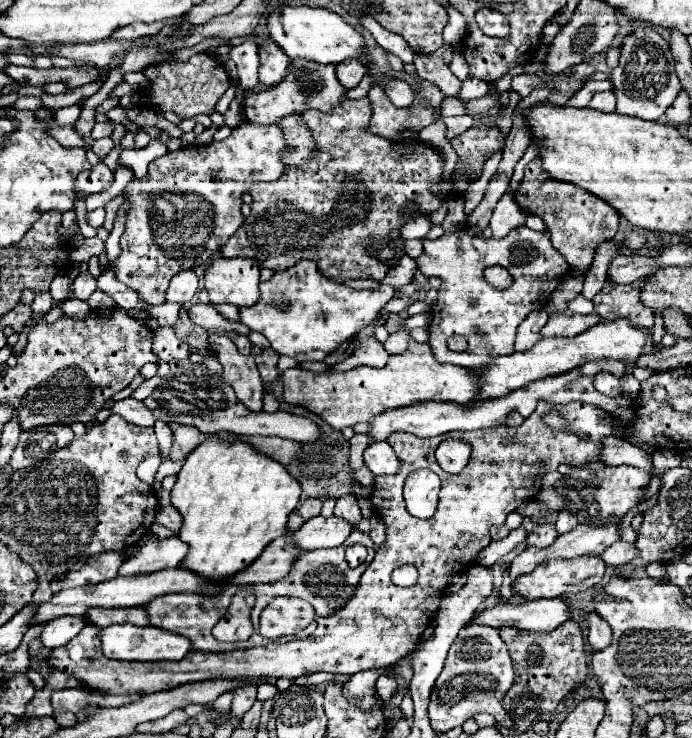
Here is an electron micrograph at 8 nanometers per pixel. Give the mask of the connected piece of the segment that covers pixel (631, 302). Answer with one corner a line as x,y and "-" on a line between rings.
605,284
603,290
595,296
593,304
595,304
595,314
603,322
625,318
635,328
653,330
653,316
643,308
639,290
633,286

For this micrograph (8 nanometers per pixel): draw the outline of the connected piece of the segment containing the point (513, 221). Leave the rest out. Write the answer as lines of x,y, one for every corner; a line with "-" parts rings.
507,190
507,192
501,196
501,200
497,202
489,226
491,226
495,238
503,238
503,236
505,236
507,232
511,232
513,228
523,226
523,224
525,224
525,218
527,218
527,214
525,214
525,212
519,212
519,206
517,206
515,200
513,200
513,192

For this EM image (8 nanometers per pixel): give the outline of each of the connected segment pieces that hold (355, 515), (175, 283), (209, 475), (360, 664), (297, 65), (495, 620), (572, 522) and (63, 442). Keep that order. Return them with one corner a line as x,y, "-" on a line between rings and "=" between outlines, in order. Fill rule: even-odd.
343,494
341,498
337,498
335,516
343,518
343,520
351,520
351,524
359,524
359,520
361,520
361,510
359,510
357,498
355,498
353,494
=
183,270
183,272
173,276
173,280
169,284
169,290
167,290
167,300
185,304
195,296
197,290
199,290
197,274
193,270
=
219,434
207,436
205,442
201,442
185,458
185,464
177,476
179,478
169,492
171,506
183,518
183,526
177,536
189,546
189,552
179,568
189,568
197,576
203,576
203,580
213,584
223,584
223,580
233,578
235,572
239,574
253,560
257,560
269,542
285,536
289,514
297,508
301,496
299,482
285,470
283,464
255,452
255,448
249,448
249,444
241,444
239,438
235,442
225,442
=
539,400
535,412
517,428
495,426
495,428
481,428
481,430
469,430
469,432
455,430
455,432
447,432
443,436
435,436
435,438
427,438
427,440
417,438
417,436
407,436
401,432
395,436
389,436
387,442
395,450
395,454
399,456
401,468
395,476
375,478
375,488
371,492
371,504
387,526
387,540
385,540
385,544
381,544
377,548
377,554
375,554
373,562
367,566
367,570
363,572
351,600
347,600
347,604
343,608
339,608
337,612
333,612
331,616
317,618
317,630
309,638
291,640
287,644
269,644
269,646
261,646
261,648
231,650
231,652
197,652
197,650
191,650
179,662
155,662
155,664
151,664
151,662
107,660
103,656
103,652
99,652
99,632
101,630
91,628
91,624
87,624
69,644
51,650
51,654
47,656
47,666
75,676
83,688
89,688
89,690
101,692
101,694
131,694
131,692
153,694
153,692
177,688
181,684
217,680
217,678
223,678
223,680
237,680
237,678
239,680
243,680
243,678
263,680
263,678
285,676
289,680
295,680
299,676
307,676
307,674
315,674
315,672
357,674
357,672
371,670
371,668
393,666
401,658
415,652
423,630
427,628
427,624
433,620
433,616
437,612
439,600
445,594
445,586
449,584
451,576
459,574
459,572
467,572
471,568
469,560
475,558
475,552
479,552
481,548
485,548
489,544
489,526
503,526
509,512
513,512
517,506
521,506
525,502
531,502
541,488
541,476
547,474
549,470
557,470
561,464
569,464
569,466
577,468
577,466
585,466
585,464
595,462
599,456
599,450
601,450
603,436
617,436
615,426
617,426
617,420
609,412
605,412
593,404
585,404
585,402
551,404
547,400
-
549,410
561,412
565,416
565,420
573,426
573,430
583,432
587,438
579,438
579,436
567,434
567,432
557,432
553,428
545,426
543,414
-
445,438
467,440
473,446
471,460
459,474
447,474
447,472
439,470
439,464
435,460
435,448
-
417,468
429,468
431,472
435,472
441,478
437,512
429,520
413,518
407,512
405,500
403,500
403,482
405,482
407,474
411,470
417,470
-
405,564
415,566
419,572
419,578
417,578
417,584
413,584
409,588
399,588
391,582
391,572
399,566
405,566
=
293,60
281,84
265,92
251,92
251,96
245,96
245,116
249,122
275,124
283,116
301,114
305,110
329,112
329,108
335,108
343,100
343,94
345,88
335,80
335,66
311,64
309,60
=
555,598
519,606
495,606
483,614
477,614
473,620
495,628
517,626
533,632
553,632
559,624
571,620
571,604
567,598
=
559,510
559,520
555,522
557,532
559,532
559,534
569,532
569,530
575,528
575,526
577,526
577,518
575,518
571,512
567,512
567,510
=
63,424
23,430
19,436
19,444
11,456
11,468
19,470
45,460
51,452
65,448
73,440
73,436
75,434
71,432
71,428

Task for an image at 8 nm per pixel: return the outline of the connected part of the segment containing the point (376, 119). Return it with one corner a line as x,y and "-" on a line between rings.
379,86
371,88
369,100
373,106
369,132
379,134
389,140
395,140
395,136
399,136
399,132
403,130
403,124
409,116
409,108
395,108
391,104
391,100
387,98
387,94

